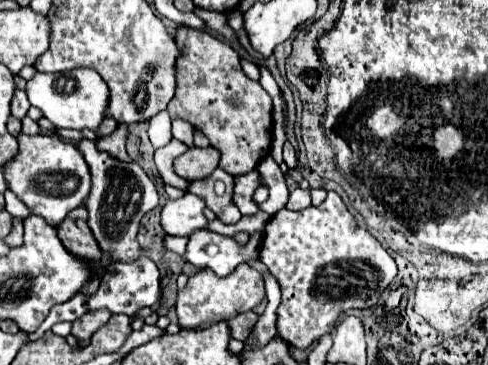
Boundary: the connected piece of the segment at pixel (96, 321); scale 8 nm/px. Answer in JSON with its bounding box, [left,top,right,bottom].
[73,309,111,347]

